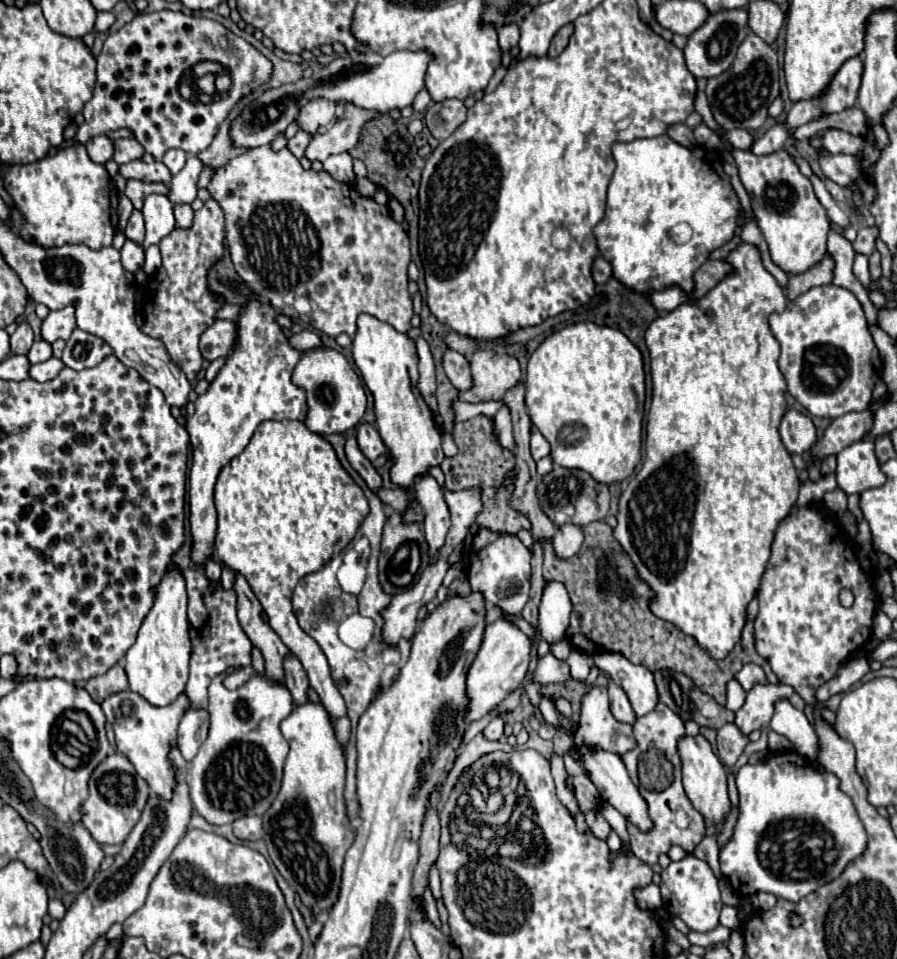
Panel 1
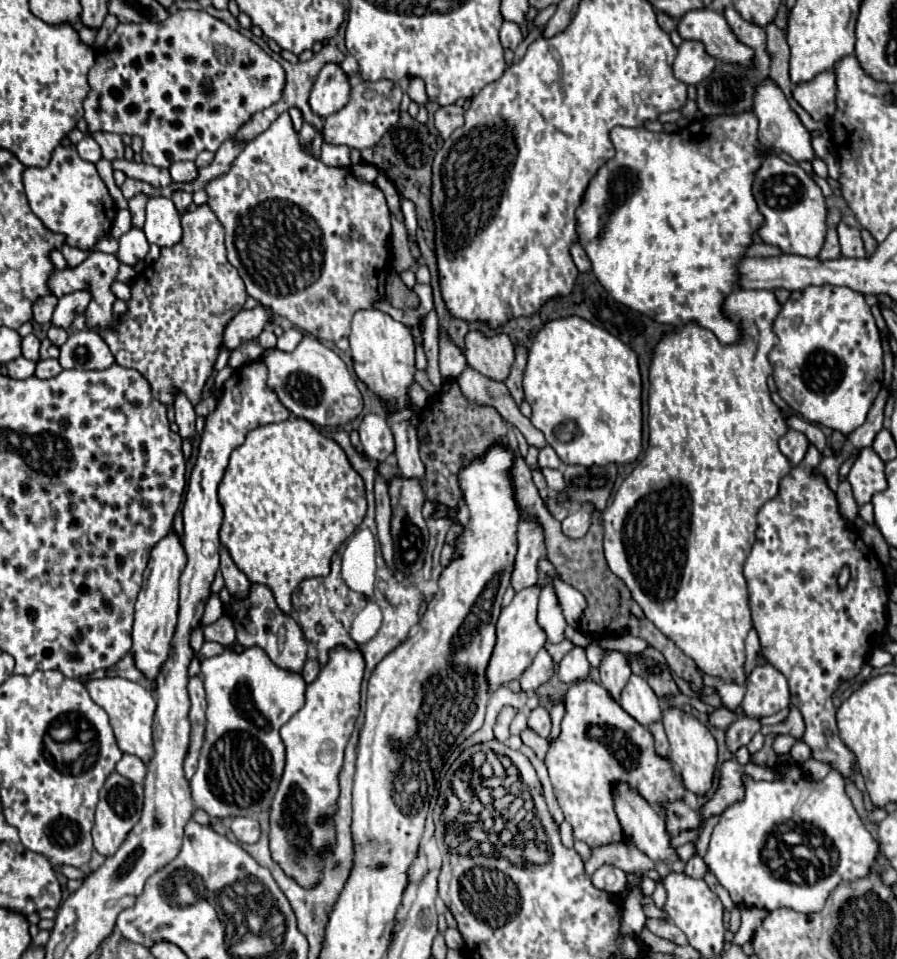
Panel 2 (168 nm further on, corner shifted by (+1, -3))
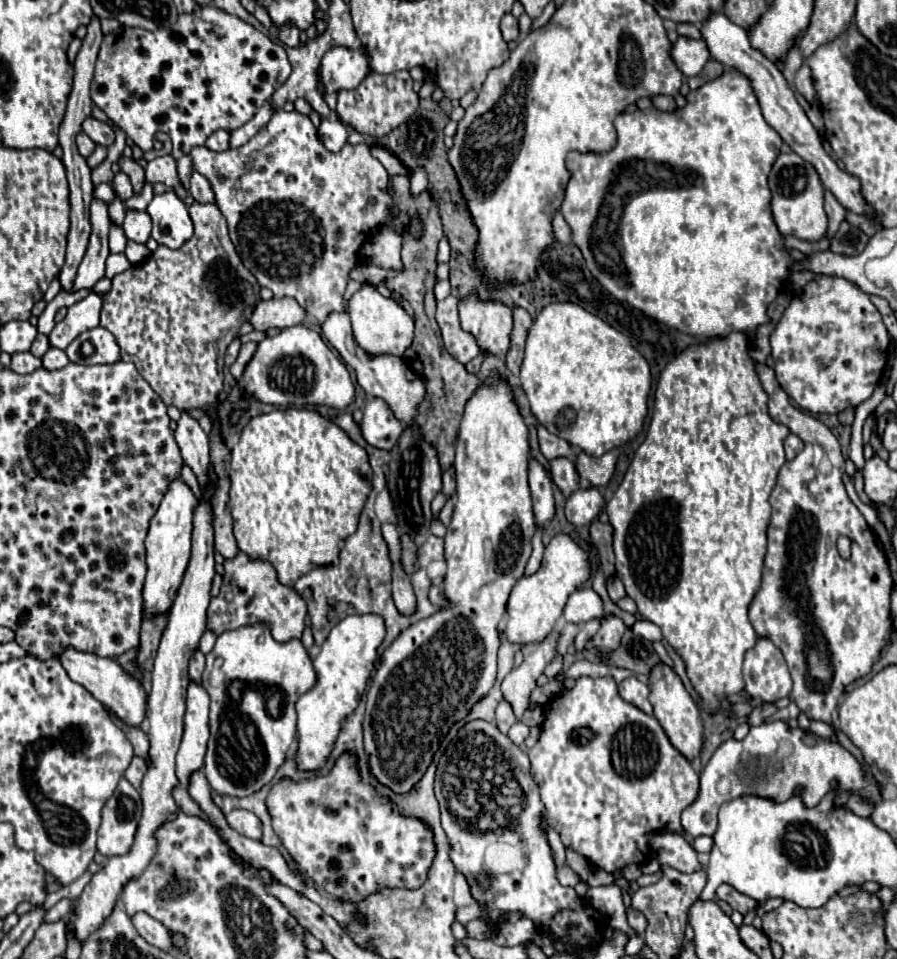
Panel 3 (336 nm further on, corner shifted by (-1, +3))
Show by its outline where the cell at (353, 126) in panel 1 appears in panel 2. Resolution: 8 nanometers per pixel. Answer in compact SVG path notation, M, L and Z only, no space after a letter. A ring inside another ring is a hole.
M356 81L352 83L352 91L350 91L350 99L348 103L334 115L324 119L324 129L322 129L322 139L324 143L330 145L346 145L350 149L366 149L366 147L374 147L382 135L394 125L398 123L398 107L400 107L400 99L402 99L402 89L398 83L392 81L376 81L376 83L368 83L368 81ZM366 91L374 91L374 97L366 97Z

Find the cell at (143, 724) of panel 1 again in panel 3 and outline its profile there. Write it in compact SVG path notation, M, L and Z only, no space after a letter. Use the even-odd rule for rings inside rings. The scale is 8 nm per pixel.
M64 649L64 653L60 653L58 659L66 669L66 673L70 675L70 679L82 685L86 691L90 691L104 707L110 707L128 725L138 727L142 723L146 709L146 691L142 683L134 679L126 669L122 669L114 659L96 657L94 653L80 653L76 649Z

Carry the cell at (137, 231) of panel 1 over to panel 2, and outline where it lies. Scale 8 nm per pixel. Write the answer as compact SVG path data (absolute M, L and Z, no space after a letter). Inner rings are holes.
M136 195L136 197L132 197L128 203L130 203L130 213L132 213L132 227L138 227L138 229L142 229L144 227L144 207L146 207L146 195Z

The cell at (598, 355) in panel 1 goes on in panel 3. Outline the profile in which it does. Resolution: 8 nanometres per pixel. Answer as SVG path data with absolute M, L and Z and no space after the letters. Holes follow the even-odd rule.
M552 303L538 313L528 329L520 385L540 425L566 439L572 447L578 447L592 457L600 457L606 451L634 439L642 431L652 379L648 361L632 347L624 333L610 327L580 305Z

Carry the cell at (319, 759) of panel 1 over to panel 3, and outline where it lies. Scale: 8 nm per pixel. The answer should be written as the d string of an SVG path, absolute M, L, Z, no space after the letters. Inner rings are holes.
M374 613L348 615L332 627L328 639L322 643L320 653L314 659L314 669L318 675L316 685L310 691L306 691L296 703L300 733L296 761L300 769L316 771L324 765L328 753L332 751L336 735L342 729L344 719L360 703L360 697L368 685L370 673L378 657L378 647L382 645L384 637L386 637L384 619Z

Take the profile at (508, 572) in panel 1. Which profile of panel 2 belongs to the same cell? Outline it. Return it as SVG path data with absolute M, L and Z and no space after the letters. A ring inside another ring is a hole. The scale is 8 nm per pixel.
M522 523L518 529L518 555L510 575L510 587L518 593L538 585L538 559L544 555L544 535L540 525Z

